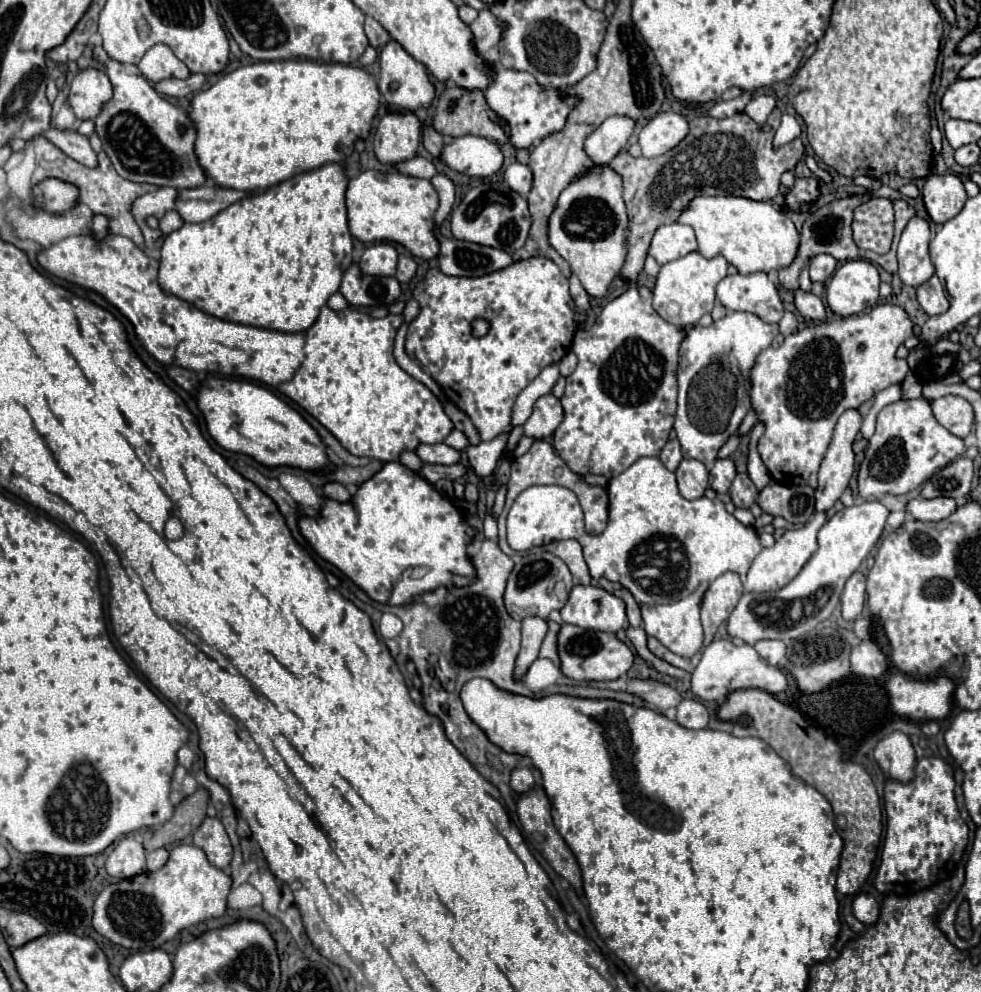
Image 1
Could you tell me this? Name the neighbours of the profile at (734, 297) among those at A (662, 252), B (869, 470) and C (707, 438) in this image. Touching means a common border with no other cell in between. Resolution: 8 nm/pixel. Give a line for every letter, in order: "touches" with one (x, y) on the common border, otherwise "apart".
A: apart
B: apart
C: touches (755, 315)

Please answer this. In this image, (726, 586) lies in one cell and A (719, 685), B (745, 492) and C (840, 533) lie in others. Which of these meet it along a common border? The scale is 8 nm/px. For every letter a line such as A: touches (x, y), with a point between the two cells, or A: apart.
A: touches (710, 643)
B: apart
C: touches (733, 609)

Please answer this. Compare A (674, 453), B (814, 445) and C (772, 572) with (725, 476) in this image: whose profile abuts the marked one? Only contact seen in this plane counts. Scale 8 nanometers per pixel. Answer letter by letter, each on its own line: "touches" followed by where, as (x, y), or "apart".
A: apart
B: apart
C: apart

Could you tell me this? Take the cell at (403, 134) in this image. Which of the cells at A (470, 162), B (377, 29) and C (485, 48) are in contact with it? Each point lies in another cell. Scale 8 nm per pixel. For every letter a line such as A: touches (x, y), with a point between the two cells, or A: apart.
A: apart
B: apart
C: apart

